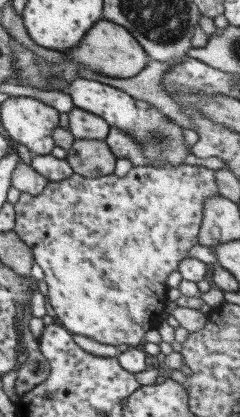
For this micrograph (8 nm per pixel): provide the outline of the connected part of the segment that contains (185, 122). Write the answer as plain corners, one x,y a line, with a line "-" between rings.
172,58
168,62
154,62
150,60
140,72
137,72
130,78
123,79
95,74
95,72
90,72
85,68
79,68
76,73
80,78
95,80
102,84
113,86
118,90
122,90
128,96
134,97
136,100
149,102
152,106
158,108
165,117
174,121
180,128
194,131
192,119
181,112
179,105
170,96
166,95
160,86
162,74
178,62
180,62
179,58

